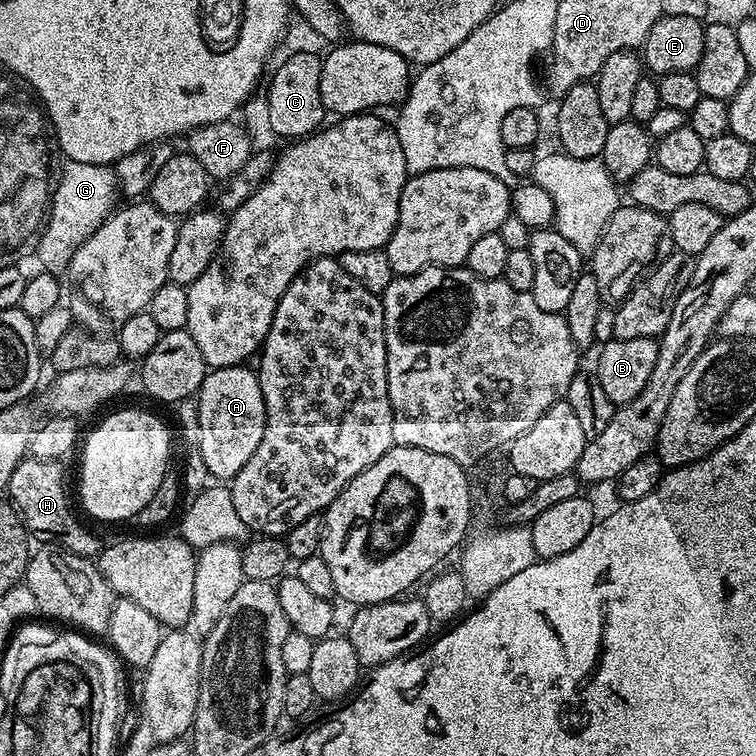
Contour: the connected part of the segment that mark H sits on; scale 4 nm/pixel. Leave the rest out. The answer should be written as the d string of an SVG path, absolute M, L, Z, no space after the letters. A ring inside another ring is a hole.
M35 458L20 460L14 474L10 474L7 499L15 508L29 533L35 539L36 536L40 539L41 545L64 548L79 556L99 557L102 543L100 544L99 538L80 521L81 513L74 503L73 489L72 492L68 489L68 476L64 473L64 466L59 460L37 460Z

